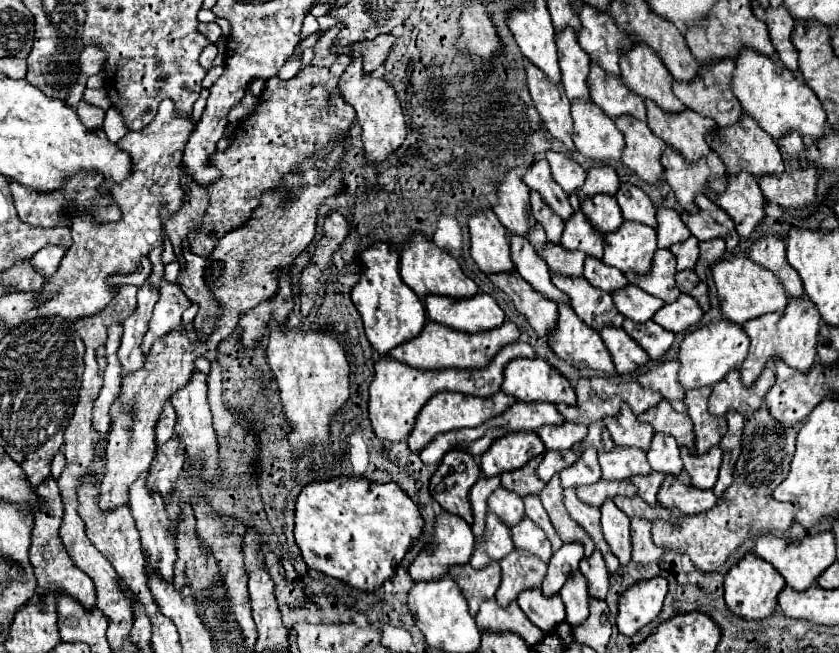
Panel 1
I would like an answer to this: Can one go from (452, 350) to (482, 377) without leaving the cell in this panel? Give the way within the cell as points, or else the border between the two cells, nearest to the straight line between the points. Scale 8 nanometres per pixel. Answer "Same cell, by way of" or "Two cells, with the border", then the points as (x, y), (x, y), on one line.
Two cells, with the border (399, 361), (413, 366), (413, 368), (423, 370), (477, 369), (487, 366), (493, 359), (493, 356), (503, 346), (512, 344), (520, 339)

